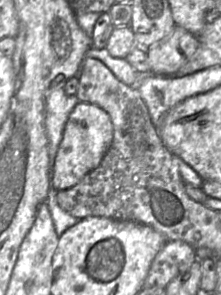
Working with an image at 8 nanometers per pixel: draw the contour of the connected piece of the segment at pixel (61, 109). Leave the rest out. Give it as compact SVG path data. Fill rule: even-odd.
M62 87L54 88L46 96L45 129L48 139L50 173L63 137L67 119L71 111L79 102L76 95L67 95Z

